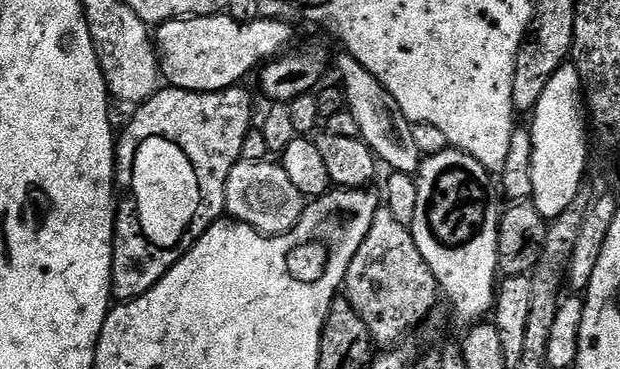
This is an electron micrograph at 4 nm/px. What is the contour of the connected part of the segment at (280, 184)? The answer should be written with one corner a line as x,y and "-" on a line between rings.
266,159
257,162
247,162
238,160
236,164
228,170
229,178
225,181
225,209
230,218
235,221
247,223
253,229
257,229
260,233
266,235
276,235
278,233
290,233
303,215
307,199
299,191
299,187
295,187
295,183
291,183
291,179
287,176
287,171
281,164
274,163
272,160

